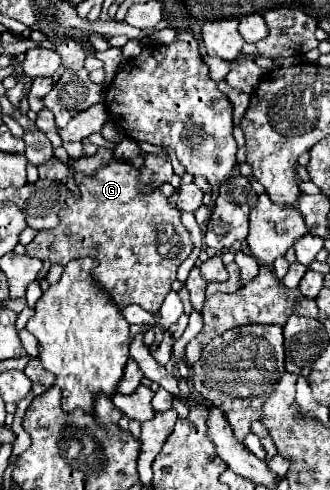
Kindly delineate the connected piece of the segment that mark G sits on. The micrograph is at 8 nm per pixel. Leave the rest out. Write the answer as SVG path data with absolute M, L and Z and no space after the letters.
M117 159L89 177L75 173L75 181L83 197L67 197L67 209L59 213L61 223L55 229L39 231L25 247L25 255L63 267L71 259L93 257L97 261L91 273L93 279L113 295L119 307L137 303L145 311L157 313L171 291L177 267L193 251L189 231L181 223L181 213L169 205L159 189L139 193L139 169Z

